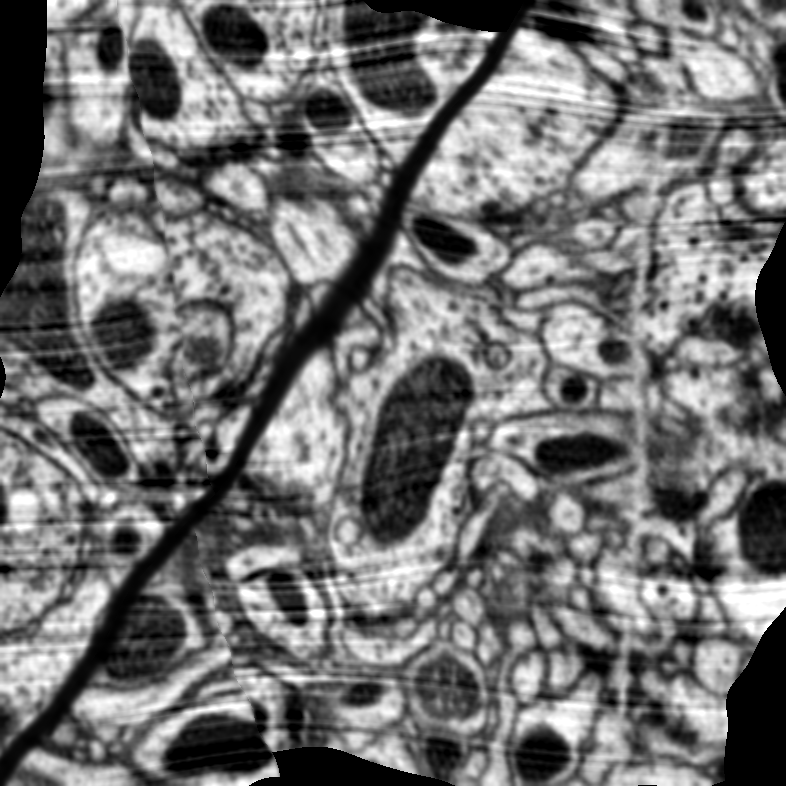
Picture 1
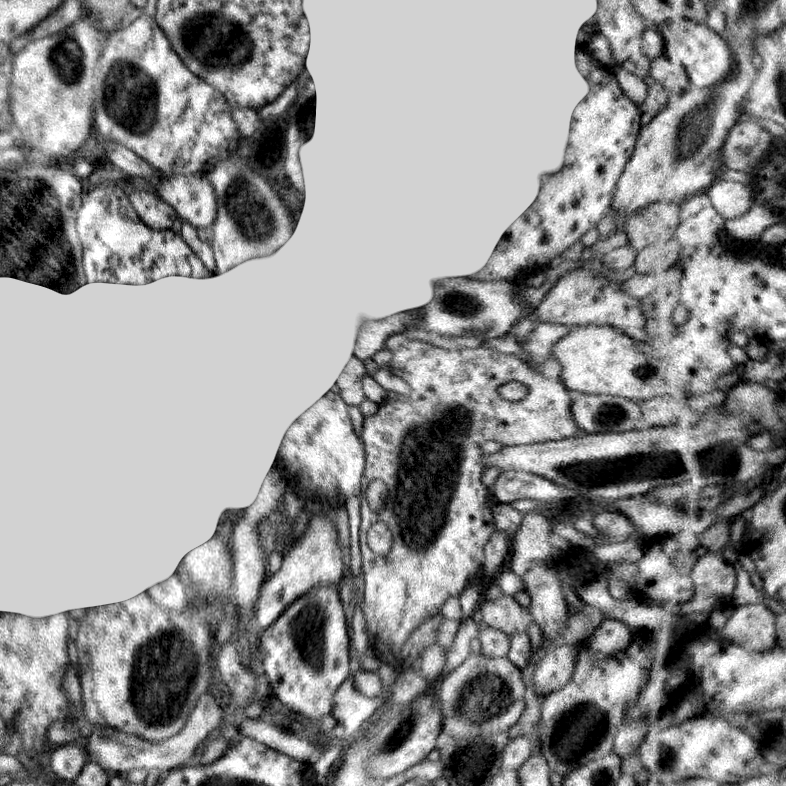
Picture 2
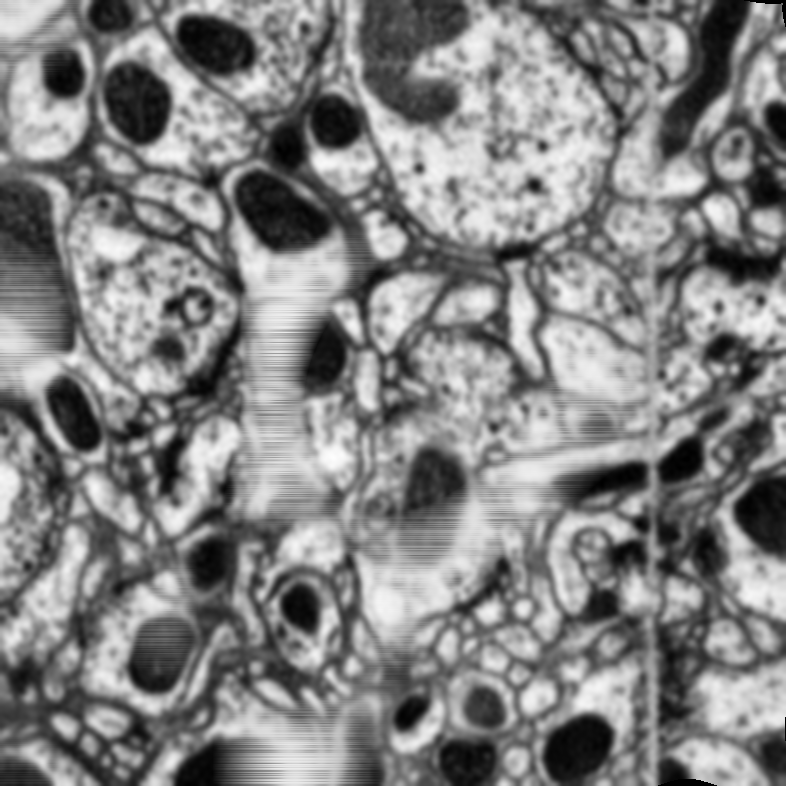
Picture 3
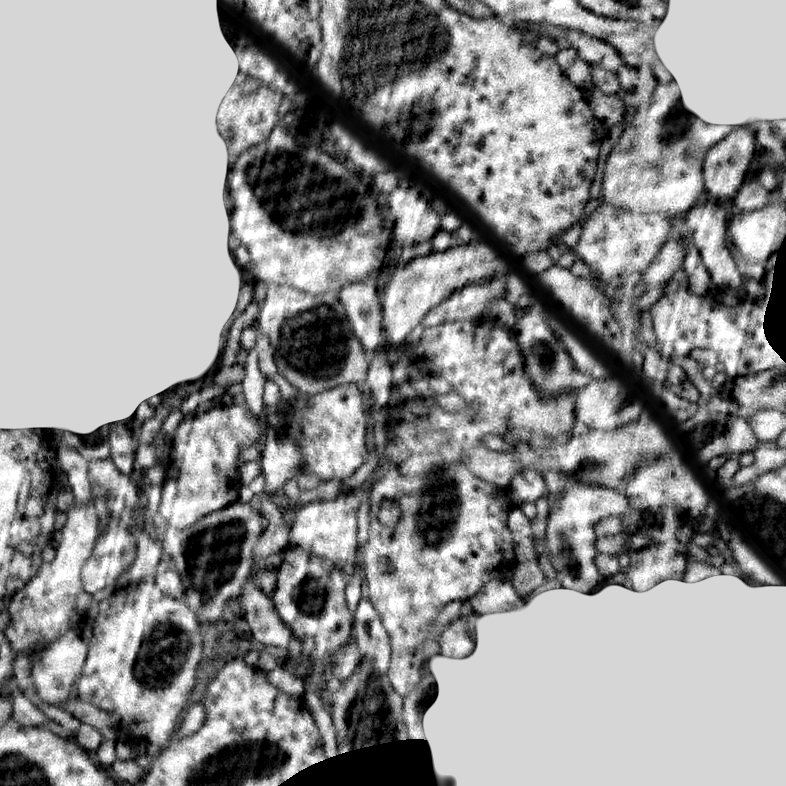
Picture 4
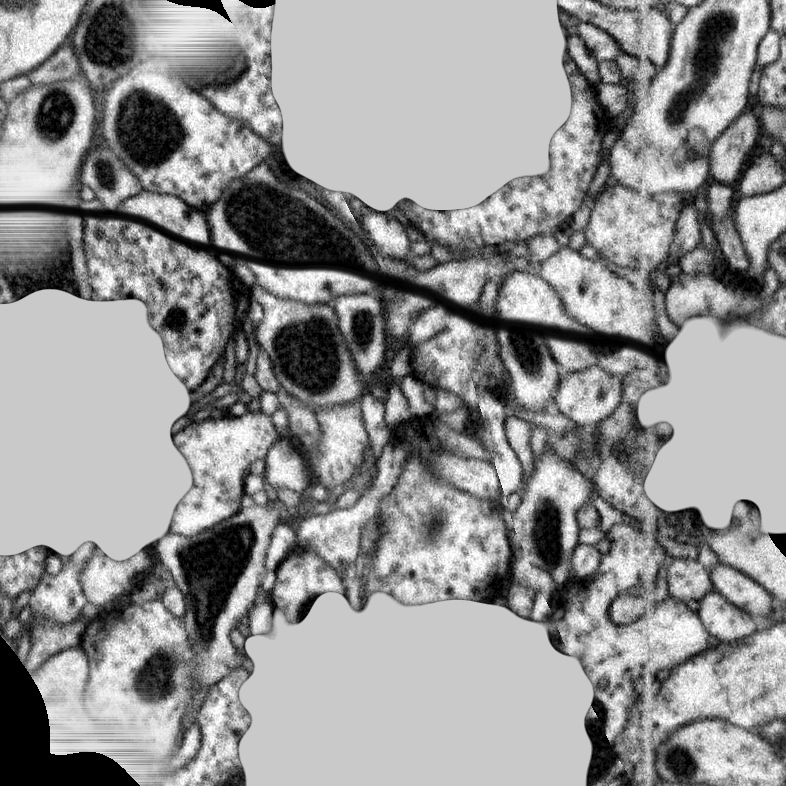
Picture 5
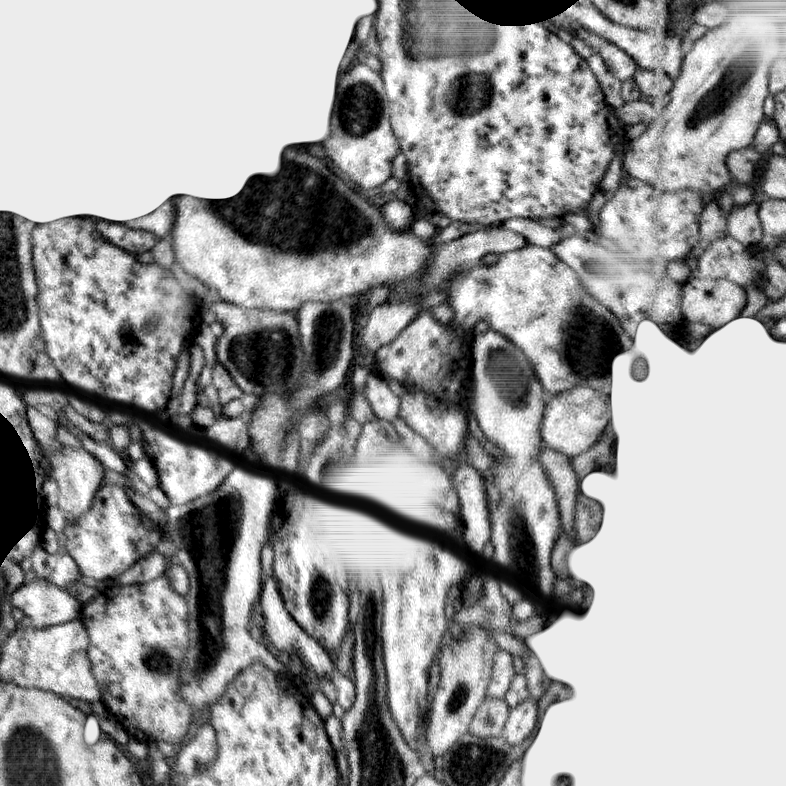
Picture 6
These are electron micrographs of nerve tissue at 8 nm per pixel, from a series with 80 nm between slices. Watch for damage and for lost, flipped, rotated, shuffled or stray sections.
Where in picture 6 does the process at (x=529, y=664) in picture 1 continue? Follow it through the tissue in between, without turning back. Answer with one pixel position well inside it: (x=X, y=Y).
(x=521, y=722)

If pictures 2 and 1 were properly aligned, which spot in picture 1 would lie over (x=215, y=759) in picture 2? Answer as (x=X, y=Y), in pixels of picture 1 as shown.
(x=198, y=703)

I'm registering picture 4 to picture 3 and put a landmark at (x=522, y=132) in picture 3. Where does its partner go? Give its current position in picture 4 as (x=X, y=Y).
(x=500, y=153)

